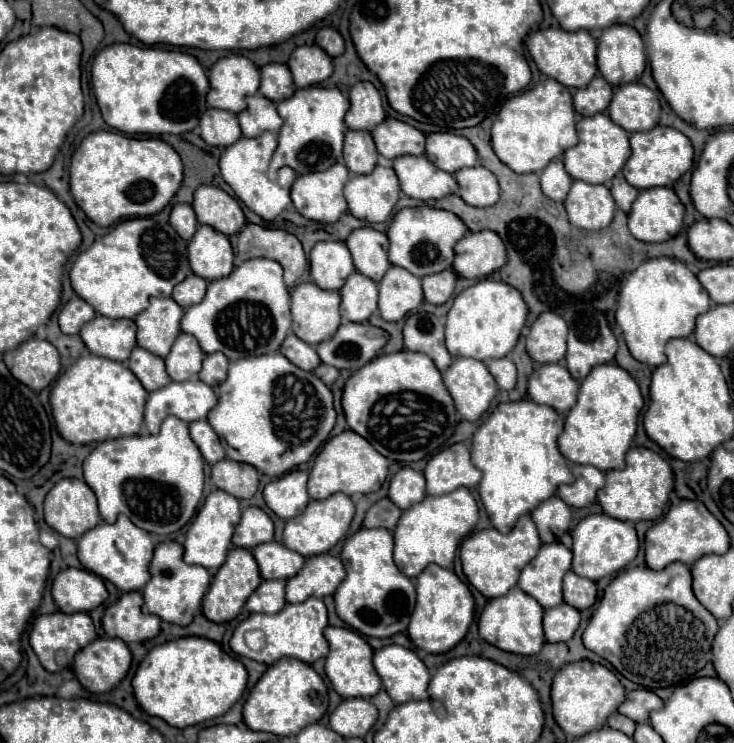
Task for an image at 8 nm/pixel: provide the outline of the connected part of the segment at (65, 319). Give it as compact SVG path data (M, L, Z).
M74 295L60 311L58 315L58 323L62 333L68 335L76 335L84 323L88 323L90 319L94 319L96 311L92 305L88 305L84 299L80 299L78 295Z

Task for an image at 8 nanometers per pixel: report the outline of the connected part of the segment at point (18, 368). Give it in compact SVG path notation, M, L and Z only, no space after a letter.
M28 339L18 349L4 353L10 373L34 391L48 387L60 373L60 355L50 341Z

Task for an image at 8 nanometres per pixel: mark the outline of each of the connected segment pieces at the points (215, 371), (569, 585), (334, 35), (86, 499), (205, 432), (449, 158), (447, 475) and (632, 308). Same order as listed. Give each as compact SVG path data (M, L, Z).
M210 353L204 357L204 365L202 371L198 373L198 377L202 381L206 381L206 385L210 387L218 387L222 381L226 381L226 371L228 371L228 357L224 353Z
M568 571L566 577L564 577L562 593L564 593L564 601L568 605L574 605L578 611L582 611L582 609L588 609L590 605L594 605L596 583L586 579L586 577L576 575L574 571Z
M324 27L316 33L316 43L326 49L326 53L330 53L330 57L338 57L344 53L344 39L342 35L332 29L332 27Z
M82 479L58 481L44 501L44 519L60 535L78 539L100 523L94 491Z
M192 421L190 423L190 437L202 451L202 457L212 465L216 461L222 461L226 457L222 443L208 421Z
M446 131L430 133L426 137L426 157L430 157L434 165L446 169L448 173L456 173L462 167L478 165L474 145L466 137Z
M454 443L428 461L424 477L426 491L430 495L442 495L458 487L476 487L482 473L472 465L470 449L464 443Z
M656 257L632 271L618 295L616 323L634 359L648 365L666 363L664 345L674 337L690 337L696 317L710 309L710 297L696 275L676 257Z

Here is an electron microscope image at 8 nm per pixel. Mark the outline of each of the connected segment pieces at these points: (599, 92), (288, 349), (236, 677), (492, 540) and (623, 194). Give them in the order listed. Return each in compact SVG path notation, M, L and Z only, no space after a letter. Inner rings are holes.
M596 75L584 89L578 89L574 93L574 109L580 115L588 117L606 111L610 99L612 99L612 85L604 77Z
M290 333L282 347L280 347L280 353L286 355L294 365L298 365L300 369L306 369L306 371L314 371L322 361L316 353L316 349L308 343L304 343L302 339L298 339L294 333Z
M180 637L164 645L156 645L142 659L132 679L134 697L140 703L140 707L148 715L156 715L172 727L188 727L224 715L242 697L246 683L248 683L246 667L238 659L232 659L226 651L222 651L222 647L216 641L206 637Z
M522 515L518 519L516 527L506 535L498 533L498 529L494 529L494 527L474 531L460 545L460 559L462 559L464 575L484 597L488 597L488 599L502 597L502 593L508 593L518 583L518 575L520 575L522 567L536 557L540 545L542 545L542 541L538 537L538 529L530 515Z
M618 173L614 179L612 179L612 185L610 185L610 191L612 191L612 197L616 201L616 207L622 209L624 213L628 213L632 209L632 203L638 195L638 189L634 189L624 177L622 173Z

